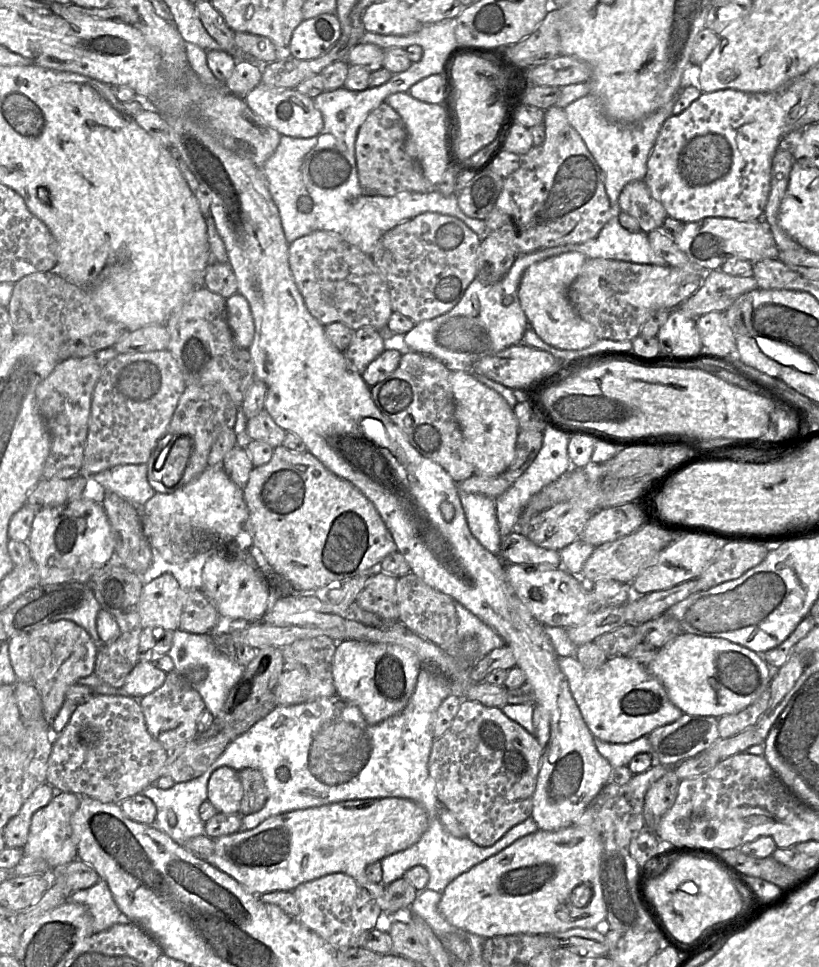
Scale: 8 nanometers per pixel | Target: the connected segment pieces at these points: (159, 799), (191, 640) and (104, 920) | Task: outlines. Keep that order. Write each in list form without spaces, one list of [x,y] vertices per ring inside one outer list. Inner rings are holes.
[[[202,776],[195,779],[175,783],[169,789],[161,789],[152,785],[144,789],[140,794],[150,798],[157,808],[157,816],[154,826],[167,834],[180,846],[183,846],[190,838],[204,835],[205,823],[199,817],[200,805],[208,801],[208,781],[210,777]],[[168,812],[173,812],[176,817],[175,826],[171,826],[168,822]]]
[[[175,630],[173,634],[173,644],[168,654],[173,660],[175,671],[182,673],[194,667],[203,667],[208,674],[206,679],[195,685],[195,689],[202,697],[206,710],[216,718],[223,710],[224,703],[230,690],[239,682],[245,666],[236,660],[231,660],[222,653],[215,645],[212,634],[193,634],[183,630]]]
[[[104,880],[90,888],[73,892],[69,901],[87,907],[92,917],[93,933],[107,930],[116,924],[130,923],[130,919],[118,908],[113,895]]]

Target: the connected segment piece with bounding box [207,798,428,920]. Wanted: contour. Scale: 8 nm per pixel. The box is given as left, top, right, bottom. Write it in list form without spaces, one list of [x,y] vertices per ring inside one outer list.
[[[381,798],[381,799],[361,799],[361,800],[348,800],[337,803],[326,804],[318,807],[294,810],[282,814],[272,816],[258,826],[251,830],[238,831],[234,834],[221,836],[214,839],[215,846],[213,854],[207,859],[208,863],[212,864],[222,872],[228,874],[238,883],[240,883],[247,891],[262,895],[269,892],[276,891],[293,891],[299,885],[309,882],[320,877],[326,876],[332,873],[345,873],[354,878],[357,883],[366,889],[376,900],[377,904],[383,911],[383,920],[389,920],[388,917],[384,917],[384,912],[387,911],[387,902],[385,900],[385,886],[382,883],[370,882],[365,874],[365,869],[368,865],[374,862],[380,862],[383,858],[392,855],[396,852],[407,849],[416,843],[428,827],[428,816],[426,811],[419,804],[406,798]]]

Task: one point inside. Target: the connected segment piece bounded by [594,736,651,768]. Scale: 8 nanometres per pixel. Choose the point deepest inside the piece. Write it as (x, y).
(617, 754)

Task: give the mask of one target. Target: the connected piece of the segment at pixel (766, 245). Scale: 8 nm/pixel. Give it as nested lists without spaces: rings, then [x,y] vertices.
[[[707,217],[685,223],[681,232],[674,237],[674,241],[689,260],[702,271],[720,270],[721,266],[732,257],[756,263],[765,259],[777,259],[779,254],[770,227],[763,219],[741,222],[731,218]]]

